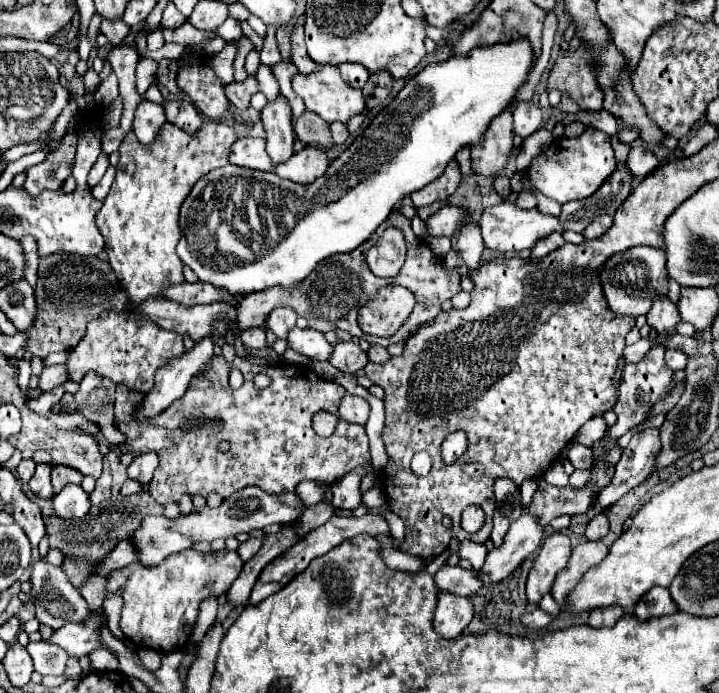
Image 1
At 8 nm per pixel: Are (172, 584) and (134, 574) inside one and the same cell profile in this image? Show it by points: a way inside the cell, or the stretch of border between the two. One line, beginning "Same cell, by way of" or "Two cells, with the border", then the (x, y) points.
Same cell, by way of (147, 599)

